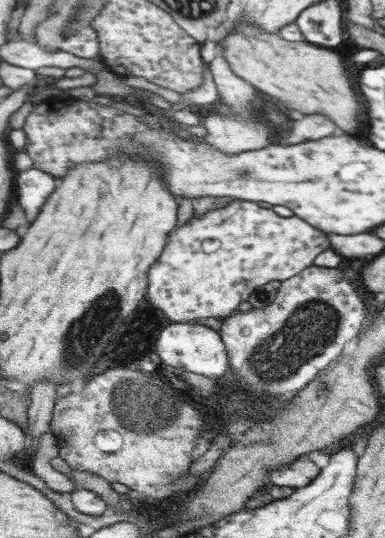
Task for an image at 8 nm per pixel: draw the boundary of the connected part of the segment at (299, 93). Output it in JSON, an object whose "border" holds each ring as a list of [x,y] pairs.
{"border":[[[239,22],[231,28],[220,41],[220,47],[221,56],[237,77],[277,99],[281,105],[289,105],[287,111],[293,109],[303,115],[319,113],[337,123],[336,127],[345,133],[357,133],[359,103],[355,91],[347,83],[345,69],[337,53],[331,53],[327,48],[319,49],[305,40],[287,41],[247,22]]]}

